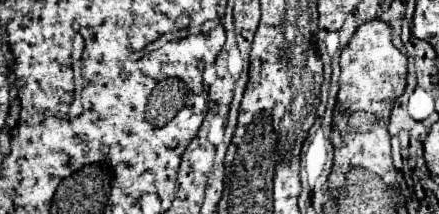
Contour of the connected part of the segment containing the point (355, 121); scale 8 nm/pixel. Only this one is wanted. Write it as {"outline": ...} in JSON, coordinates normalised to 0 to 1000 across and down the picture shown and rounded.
{"outline":[[[845,93],[818,121],[790,224],[777,243],[768,477],[786,477],[786,505],[763,505],[754,589],[763,748],[749,813],[749,925],[768,925],[768,888],[777,888],[786,813],[795,813],[795,794],[804,794],[813,766],[827,766],[841,813],[877,832],[877,850],[904,850],[904,794],[891,757],[891,636],[882,626],[882,579],[895,477],[923,430],[923,402],[927,262],[895,215],[891,121],[872,93]]]}

